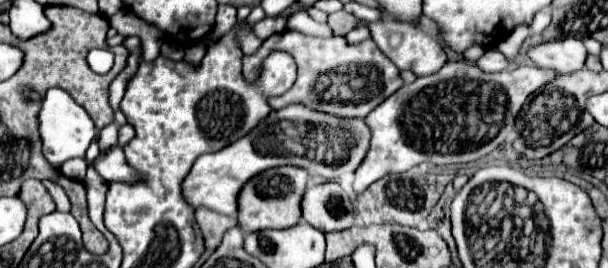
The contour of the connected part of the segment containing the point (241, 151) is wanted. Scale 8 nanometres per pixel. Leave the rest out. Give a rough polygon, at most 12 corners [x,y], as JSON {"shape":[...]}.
{"shape":[[304,105],[272,111],[200,155],[182,183],[192,209],[234,217],[252,175],[296,165],[338,179],[368,149],[364,119]]}

